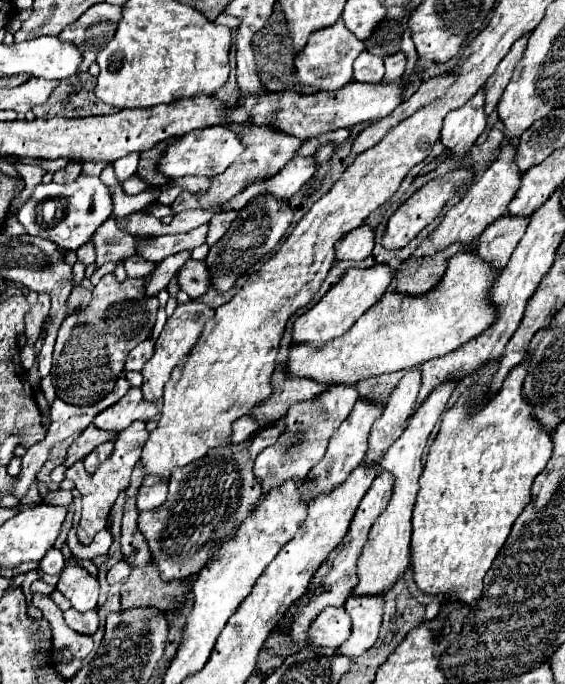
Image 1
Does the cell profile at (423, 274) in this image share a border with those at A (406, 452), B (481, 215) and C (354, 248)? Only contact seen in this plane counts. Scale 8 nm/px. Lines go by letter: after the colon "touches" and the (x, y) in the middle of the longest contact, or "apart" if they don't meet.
A: apart
B: touches (438, 251)
C: apart

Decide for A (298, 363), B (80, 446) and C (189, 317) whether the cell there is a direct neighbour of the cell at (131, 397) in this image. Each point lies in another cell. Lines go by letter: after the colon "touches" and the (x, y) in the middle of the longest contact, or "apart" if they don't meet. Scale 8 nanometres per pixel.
A: apart
B: touches (104, 429)
C: touches (145, 397)

